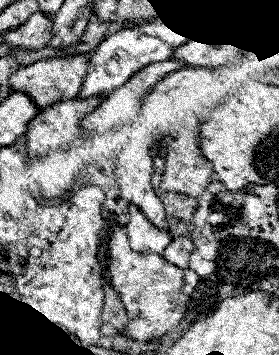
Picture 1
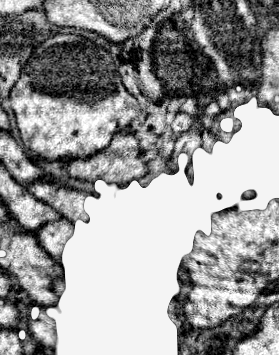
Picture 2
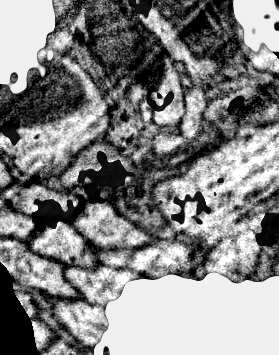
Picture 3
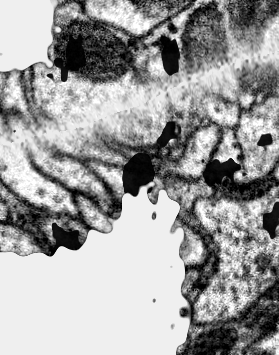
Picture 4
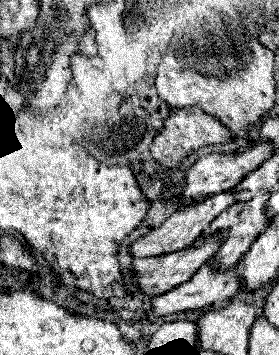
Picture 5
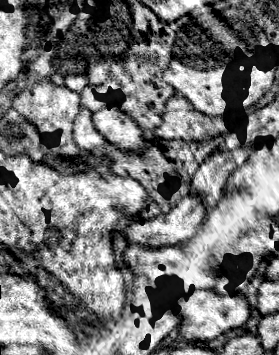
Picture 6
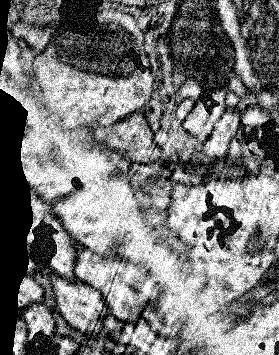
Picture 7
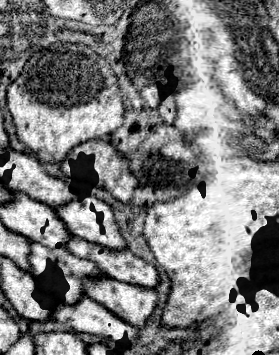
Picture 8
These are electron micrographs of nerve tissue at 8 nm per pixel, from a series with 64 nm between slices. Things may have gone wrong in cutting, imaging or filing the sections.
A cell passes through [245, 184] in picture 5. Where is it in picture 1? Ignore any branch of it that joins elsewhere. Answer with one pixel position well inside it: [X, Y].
[61, 124]

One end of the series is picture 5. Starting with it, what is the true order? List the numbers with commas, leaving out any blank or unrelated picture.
5, 8, 3, 7, 2, 6, 4, 1

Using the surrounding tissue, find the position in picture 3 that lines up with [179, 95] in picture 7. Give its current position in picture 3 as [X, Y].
[138, 99]

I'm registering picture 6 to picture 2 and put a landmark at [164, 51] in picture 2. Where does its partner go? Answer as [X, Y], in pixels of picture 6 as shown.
[125, 14]

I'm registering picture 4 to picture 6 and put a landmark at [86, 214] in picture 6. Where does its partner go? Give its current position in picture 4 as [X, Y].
[232, 239]

